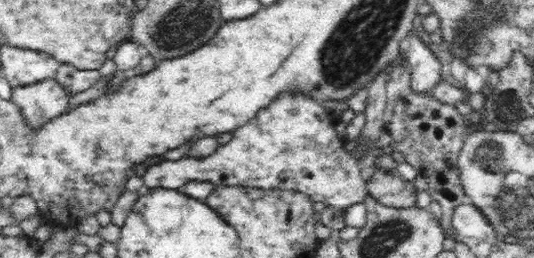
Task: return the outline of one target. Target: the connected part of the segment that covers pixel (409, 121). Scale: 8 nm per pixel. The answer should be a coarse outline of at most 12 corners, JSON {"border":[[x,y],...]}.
{"border":[[390,66],[379,143],[428,181],[443,228],[461,189],[462,111],[410,89]]}

